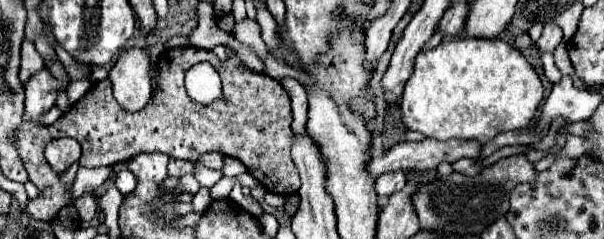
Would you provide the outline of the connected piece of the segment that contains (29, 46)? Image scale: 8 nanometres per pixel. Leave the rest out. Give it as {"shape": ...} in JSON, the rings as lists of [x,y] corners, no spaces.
{"shape":[[[23,40],[21,44],[21,70],[19,70],[19,78],[21,82],[27,82],[27,78],[31,74],[35,74],[37,70],[41,70],[45,64],[43,64],[43,58],[41,54],[35,50],[35,44],[31,40]]]}

